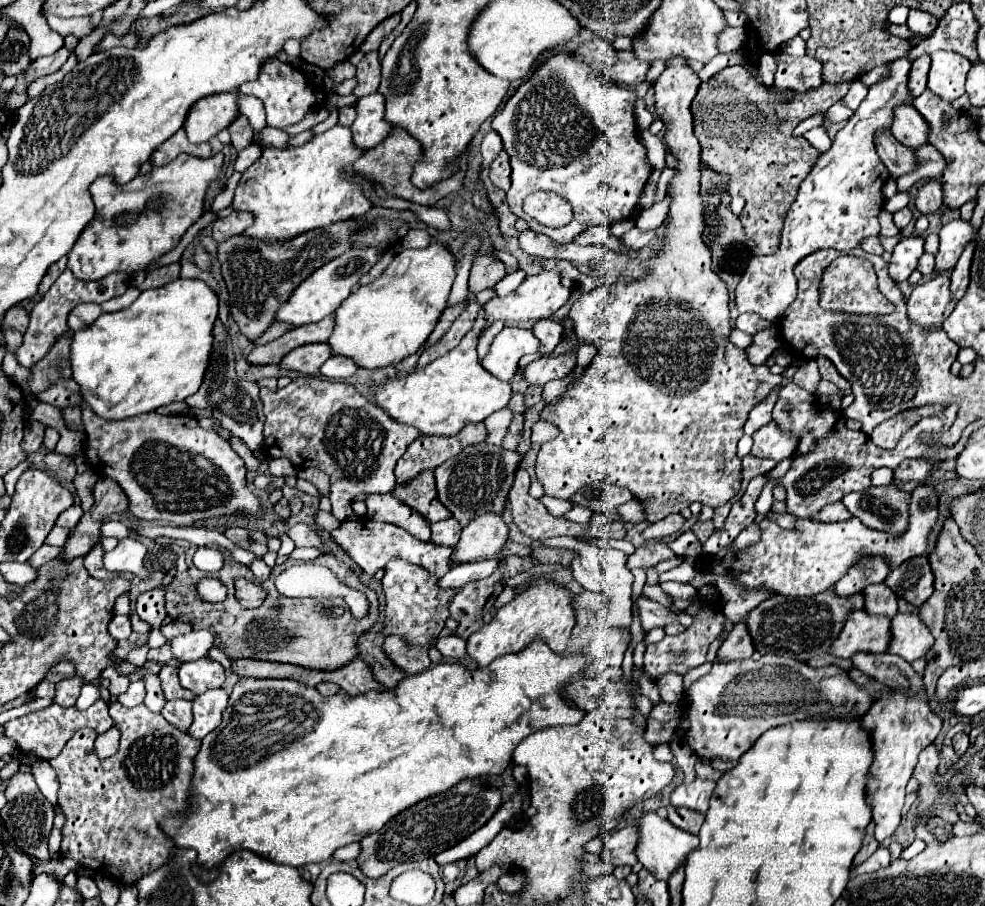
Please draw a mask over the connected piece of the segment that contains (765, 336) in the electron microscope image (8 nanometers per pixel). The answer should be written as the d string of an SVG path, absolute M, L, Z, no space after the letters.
M766 329L754 335L754 343L746 349L748 361L752 365L762 365L768 361L768 357L772 355L772 351L780 345L780 333L778 329Z

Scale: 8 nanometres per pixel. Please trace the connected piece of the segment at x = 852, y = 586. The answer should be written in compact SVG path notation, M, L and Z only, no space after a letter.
M880 555L864 557L862 561L856 561L852 565L852 569L848 569L848 573L844 573L836 581L836 585L834 585L836 593L840 597L862 593L864 587L882 583L890 575L890 571L892 571L892 567L886 557L880 557Z

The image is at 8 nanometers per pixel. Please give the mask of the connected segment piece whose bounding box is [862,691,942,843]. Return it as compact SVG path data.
M892 691L884 699L876 701L870 707L870 711L862 717L862 729L870 735L874 751L874 761L868 769L868 781L866 781L868 805L872 807L872 821L876 825L874 839L878 843L884 843L886 839L892 837L892 833L900 825L906 783L914 773L920 751L928 747L940 733L942 719L930 711L924 691L914 699L908 699L900 691Z

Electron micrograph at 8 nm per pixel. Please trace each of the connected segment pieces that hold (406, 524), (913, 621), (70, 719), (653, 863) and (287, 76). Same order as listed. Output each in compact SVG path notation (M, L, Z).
M392 493L366 497L366 505L368 505L366 517L376 519L376 521L394 523L394 525L406 529L408 533L412 533L416 539L426 541L426 543L430 541L430 525L426 521L422 521L410 507L406 507L402 501L398 501Z
M898 613L892 617L892 637L888 643L888 653L900 655L904 661L912 663L914 659L924 657L928 649L932 647L932 633L920 625L918 615Z
M98 699L90 709L86 711L78 711L76 707L60 707L56 703L52 703L50 707L33 712L29 715L22 716L22 719L14 719L4 723L4 735L14 739L20 747L22 753L32 753L38 759L52 759L56 757L62 747L66 745L66 741L72 737L72 733L76 733L80 727L92 727L98 733L106 733L112 725L112 719L108 715L108 705L104 705L102 699Z
M648 811L642 817L638 817L634 825L638 827L638 845L636 845L636 857L638 857L638 861L654 877L660 877L664 881L670 877L670 873L674 873L674 869L678 869L678 865L686 859L686 855L692 849L696 849L696 845L698 845L698 837L696 835L678 829L676 825L672 825L666 819L660 819L654 811Z
M268 59L262 67L260 73L254 81L246 81L240 85L240 91L244 91L246 95L254 95L264 103L266 109L266 125L276 127L276 129L284 129L292 123L298 123L310 109L322 105L324 101L324 91L314 89L308 85L306 77L302 75L302 71L298 71L292 65L286 65L278 59Z

